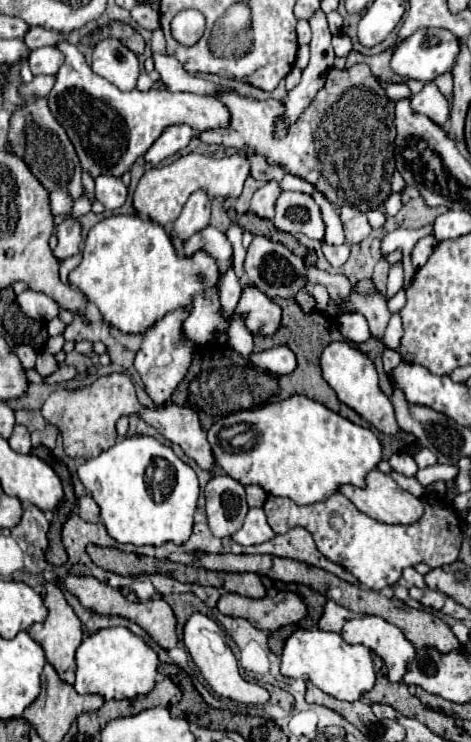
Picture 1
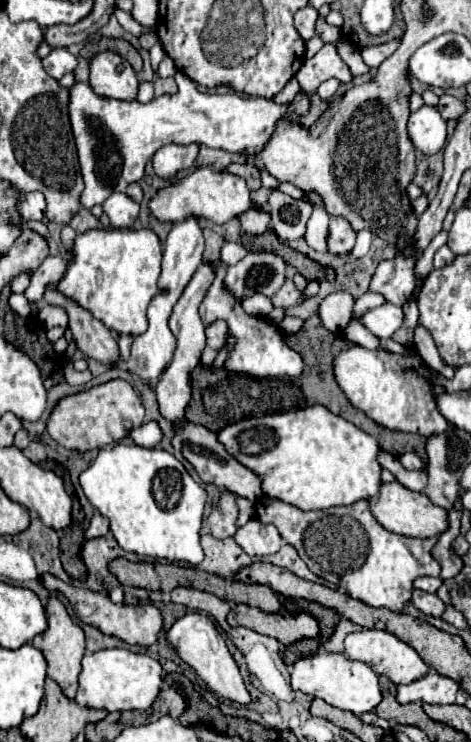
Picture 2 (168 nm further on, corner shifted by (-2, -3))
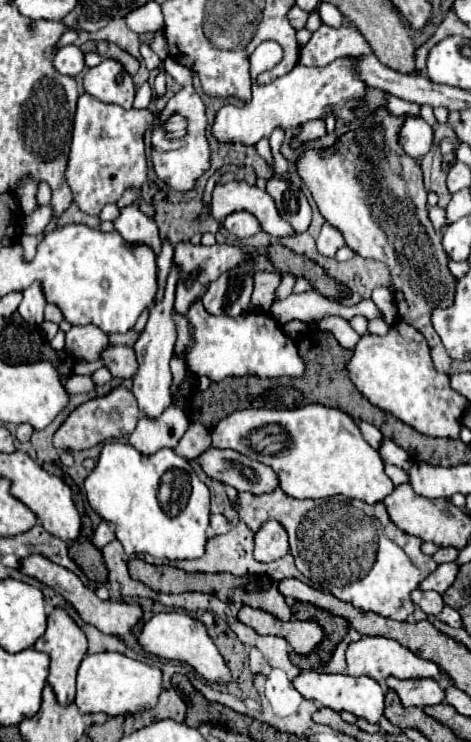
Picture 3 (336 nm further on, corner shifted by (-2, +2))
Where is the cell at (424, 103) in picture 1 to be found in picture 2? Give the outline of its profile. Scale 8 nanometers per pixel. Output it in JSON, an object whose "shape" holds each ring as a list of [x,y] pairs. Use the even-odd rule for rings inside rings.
{"shape":[[[423,106],[409,116],[409,138],[425,156],[435,154],[447,140],[447,122],[435,106]]]}

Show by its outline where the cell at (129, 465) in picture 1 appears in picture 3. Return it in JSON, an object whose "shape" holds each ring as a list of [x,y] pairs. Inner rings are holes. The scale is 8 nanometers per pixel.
{"shape":[[[109,441],[103,445],[95,469],[85,479],[87,501],[101,519],[115,527],[115,535],[123,549],[131,553],[149,553],[167,559],[199,559],[205,553],[209,527],[209,489],[195,475],[189,461],[179,457],[173,449],[161,449],[155,455],[141,455],[127,443]]]}

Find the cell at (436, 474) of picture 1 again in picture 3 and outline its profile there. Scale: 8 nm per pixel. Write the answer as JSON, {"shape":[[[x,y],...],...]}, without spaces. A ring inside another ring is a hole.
{"shape":[[[355,419],[355,423],[359,425],[359,429],[361,429],[361,433],[363,433],[363,437],[365,437],[365,441],[371,445],[371,447],[375,447],[375,449],[379,449],[379,443],[381,443],[381,431],[375,427],[375,425],[371,425],[371,423],[367,423],[367,421],[359,421],[359,419]]]}

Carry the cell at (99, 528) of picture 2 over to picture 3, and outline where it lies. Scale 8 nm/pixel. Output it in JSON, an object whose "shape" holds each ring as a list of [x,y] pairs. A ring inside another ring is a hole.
{"shape":[[[101,521],[101,525],[95,529],[95,535],[93,535],[93,545],[103,549],[107,543],[111,543],[115,539],[115,533],[113,533],[113,527],[107,523],[107,521]]]}

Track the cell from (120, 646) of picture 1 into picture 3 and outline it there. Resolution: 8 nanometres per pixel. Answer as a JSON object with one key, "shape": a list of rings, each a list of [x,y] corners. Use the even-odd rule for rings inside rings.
{"shape":[[[121,653],[85,655],[77,675],[75,705],[81,713],[107,713],[109,717],[133,715],[157,705],[161,693],[161,671],[157,667],[133,661]]]}

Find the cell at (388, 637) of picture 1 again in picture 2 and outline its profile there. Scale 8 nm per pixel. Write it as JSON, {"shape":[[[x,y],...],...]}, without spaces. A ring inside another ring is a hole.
{"shape":[[[363,628],[361,632],[347,634],[345,654],[351,660],[361,660],[361,662],[371,664],[377,674],[389,676],[393,684],[409,684],[409,682],[415,682],[415,680],[423,678],[429,672],[429,666],[419,658],[419,654],[409,644],[405,644],[403,640],[399,640],[395,634],[391,634],[387,630],[375,630],[375,628],[367,630],[367,628]]]}

